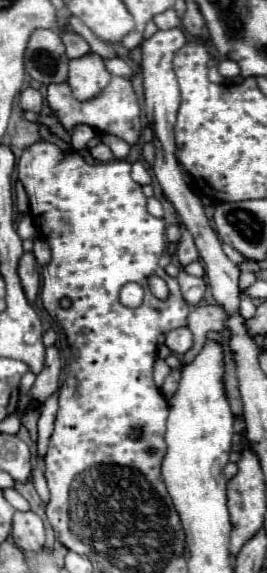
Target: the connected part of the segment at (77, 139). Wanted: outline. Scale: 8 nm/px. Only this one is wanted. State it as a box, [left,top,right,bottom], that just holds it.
[70,125,96,152]

